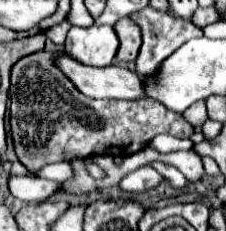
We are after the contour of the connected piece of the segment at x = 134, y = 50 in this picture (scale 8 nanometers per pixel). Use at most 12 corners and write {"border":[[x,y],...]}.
{"border":[[132,19],[114,25],[120,49],[118,61],[134,61],[142,43],[140,27]]}

